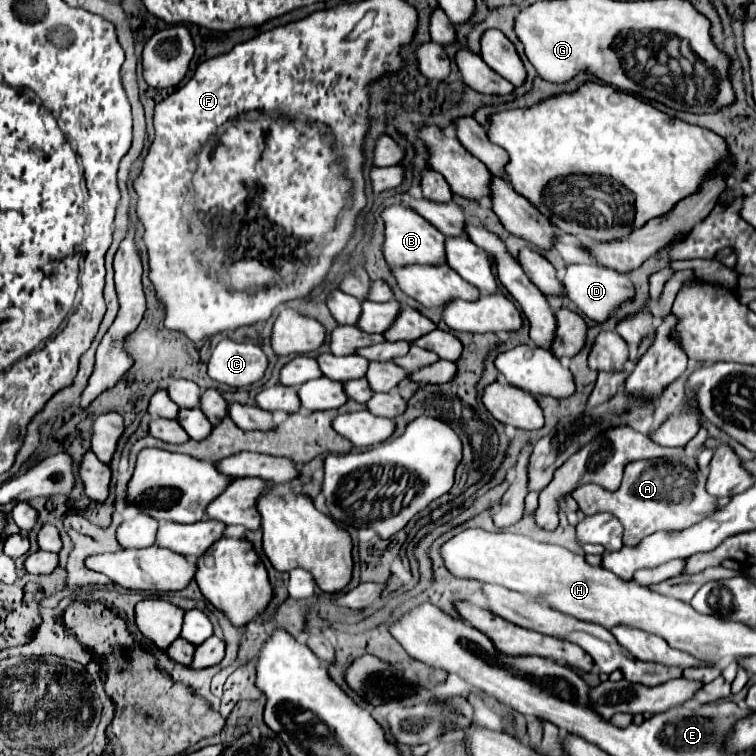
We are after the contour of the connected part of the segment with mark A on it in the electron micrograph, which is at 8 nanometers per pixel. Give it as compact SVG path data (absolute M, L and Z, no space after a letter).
M636 460L626 464L624 478L618 490L610 492L598 484L582 484L572 492L580 510L590 516L598 512L610 512L624 524L624 544L634 546L640 538L658 530L682 530L700 522L704 514L714 510L716 498L704 490L706 474L698 470L696 462L674 460Z

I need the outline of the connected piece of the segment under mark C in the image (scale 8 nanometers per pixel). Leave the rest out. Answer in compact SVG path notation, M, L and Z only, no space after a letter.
M224 338L210 356L208 376L232 388L248 386L264 376L268 360L256 344L238 344Z

